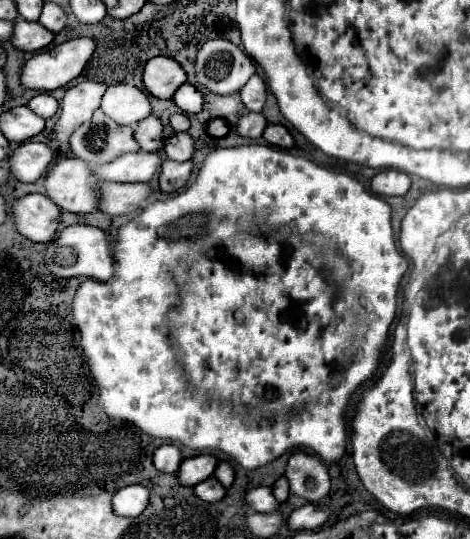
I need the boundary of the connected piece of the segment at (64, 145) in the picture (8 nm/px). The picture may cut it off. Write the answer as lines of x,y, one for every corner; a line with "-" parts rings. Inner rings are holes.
81,81
65,93
65,109
61,101
61,113
55,123
55,135
61,141
61,149
69,151
71,133
85,121
91,121
93,111
101,105
101,97
107,85
97,81

